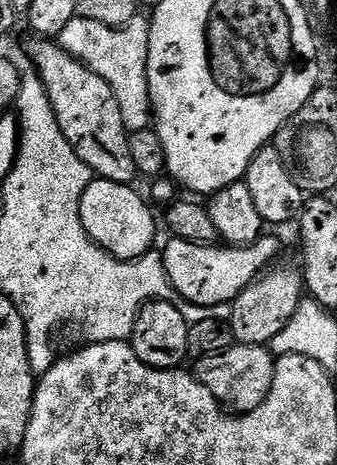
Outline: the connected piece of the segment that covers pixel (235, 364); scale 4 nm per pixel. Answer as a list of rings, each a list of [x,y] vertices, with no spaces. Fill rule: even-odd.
[[[235,344],[230,350],[198,357],[196,362],[195,377],[217,397],[218,402],[237,412],[251,411],[265,402],[277,371],[277,358],[268,345]]]

